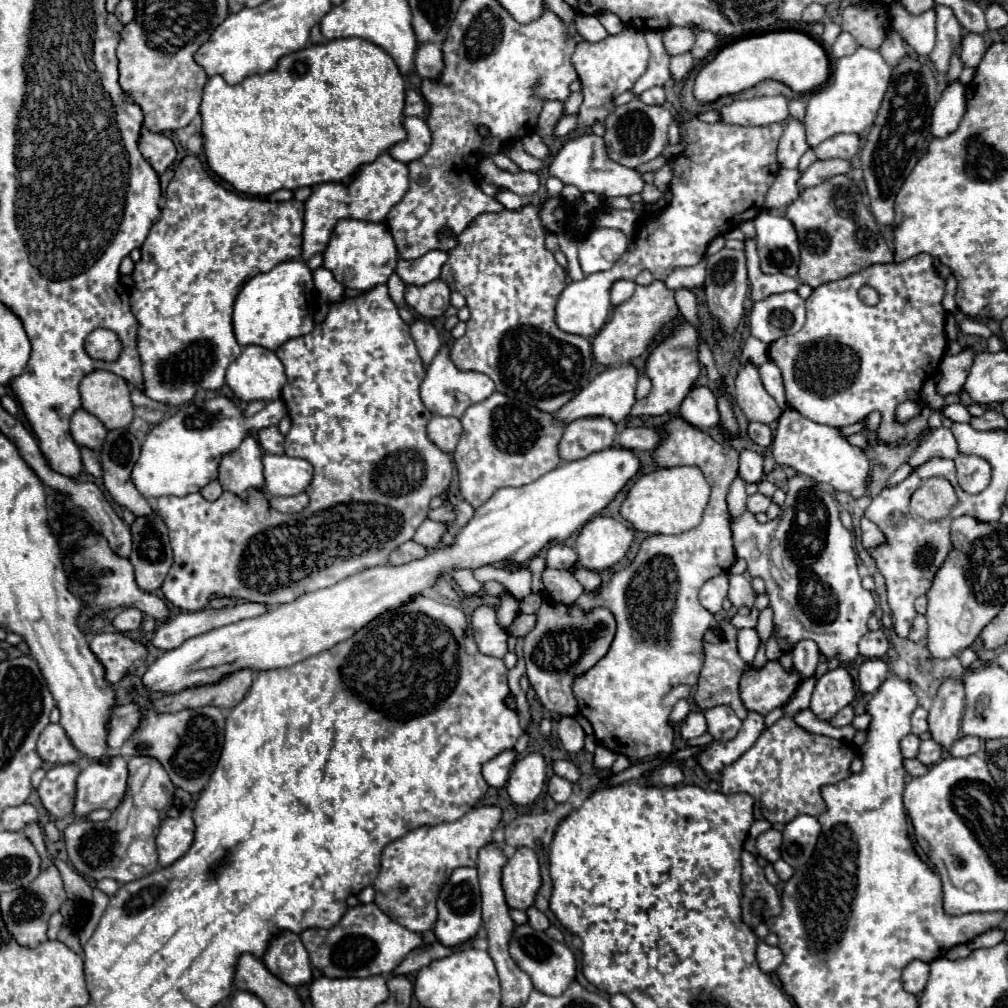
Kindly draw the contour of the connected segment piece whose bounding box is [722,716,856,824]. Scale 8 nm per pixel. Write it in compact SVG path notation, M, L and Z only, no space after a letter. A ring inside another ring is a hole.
M782 716L760 734L750 750L746 750L736 762L722 770L722 792L750 794L754 802L760 804L762 816L772 824L788 824L800 814L820 816L826 810L820 788L848 778L854 756L856 750L850 742L834 740L822 734L810 734L800 728L794 718Z

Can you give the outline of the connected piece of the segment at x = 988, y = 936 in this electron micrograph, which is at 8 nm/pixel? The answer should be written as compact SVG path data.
M990 930L990 932L984 932L984 934L976 936L968 946L972 950L976 950L976 948L990 948L990 946L996 946L1002 938L1004 938L1004 930Z

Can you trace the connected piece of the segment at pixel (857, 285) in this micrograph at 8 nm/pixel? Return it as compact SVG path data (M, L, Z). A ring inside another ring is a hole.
M918 254L902 264L876 264L864 268L860 274L852 274L848 278L826 282L818 286L806 298L806 324L800 332L792 336L784 336L770 344L768 356L780 368L786 388L788 406L804 414L806 418L844 428L866 418L870 412L882 412L882 424L878 428L878 440L882 442L912 442L926 430L926 420L930 416L930 408L924 408L920 416L914 420L900 424L894 418L896 406L908 398L918 398L920 386L924 380L936 374L936 368L946 350L946 334L944 334L944 318L946 312L942 308L944 296L944 278L934 272L934 260L928 254ZM870 284L878 290L880 302L876 306L864 306L858 298L858 290Z

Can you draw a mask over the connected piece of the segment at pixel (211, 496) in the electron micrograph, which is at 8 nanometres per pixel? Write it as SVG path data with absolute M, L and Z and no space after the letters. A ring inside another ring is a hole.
M214 480L214 482L210 482L208 486L204 486L202 488L202 492L200 492L206 500L216 500L216 498L220 498L220 494L222 494L222 486L218 484L218 480Z

